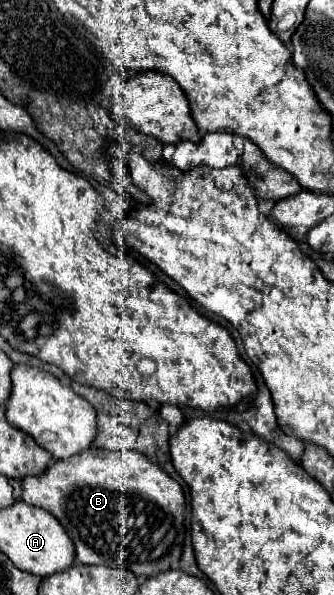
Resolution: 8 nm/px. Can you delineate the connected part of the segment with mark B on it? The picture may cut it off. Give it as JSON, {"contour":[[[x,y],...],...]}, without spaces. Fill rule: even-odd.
{"contour":[[[89,448],[83,454],[59,460],[39,478],[27,476],[23,482],[23,502],[51,512],[67,530],[75,544],[75,556],[81,564],[103,564],[129,568],[135,576],[153,578],[179,566],[185,542],[185,494],[159,464],[153,464],[141,452],[113,452]]]}

